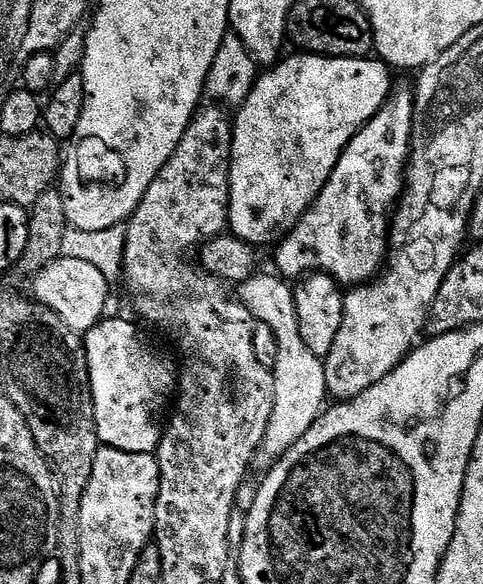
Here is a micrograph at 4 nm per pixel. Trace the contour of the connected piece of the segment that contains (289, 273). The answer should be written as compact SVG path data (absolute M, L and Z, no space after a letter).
M393 90L388 100L380 106L380 112L348 142L338 165L332 170L328 184L320 190L320 196L300 218L297 227L285 235L275 248L275 270L285 280L299 280L309 273L323 273L340 285L364 285L381 274L390 250L390 216L406 186L406 168L410 162L412 145L413 106L414 95L411 90Z

